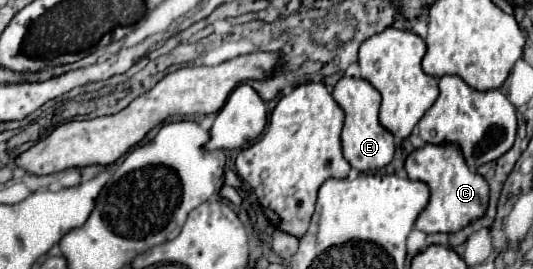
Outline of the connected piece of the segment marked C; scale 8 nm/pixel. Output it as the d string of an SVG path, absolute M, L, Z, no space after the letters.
M427 143L415 149L405 161L405 171L409 179L425 181L431 191L429 205L419 213L415 221L415 227L423 233L455 233L487 211L489 185L479 173L467 167L463 153L455 143Z

